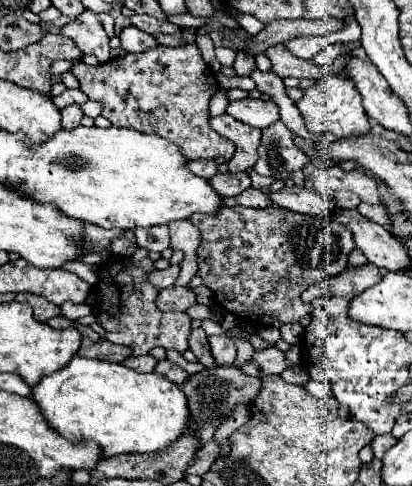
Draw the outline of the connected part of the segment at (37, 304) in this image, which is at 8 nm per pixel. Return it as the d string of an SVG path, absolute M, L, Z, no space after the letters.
M20 293L16 295L16 301L28 301L32 305L32 311L34 311L34 317L42 323L46 323L48 319L52 317L58 317L60 315L60 307L58 305L52 305L50 301L38 297L38 295L32 295L32 293Z

